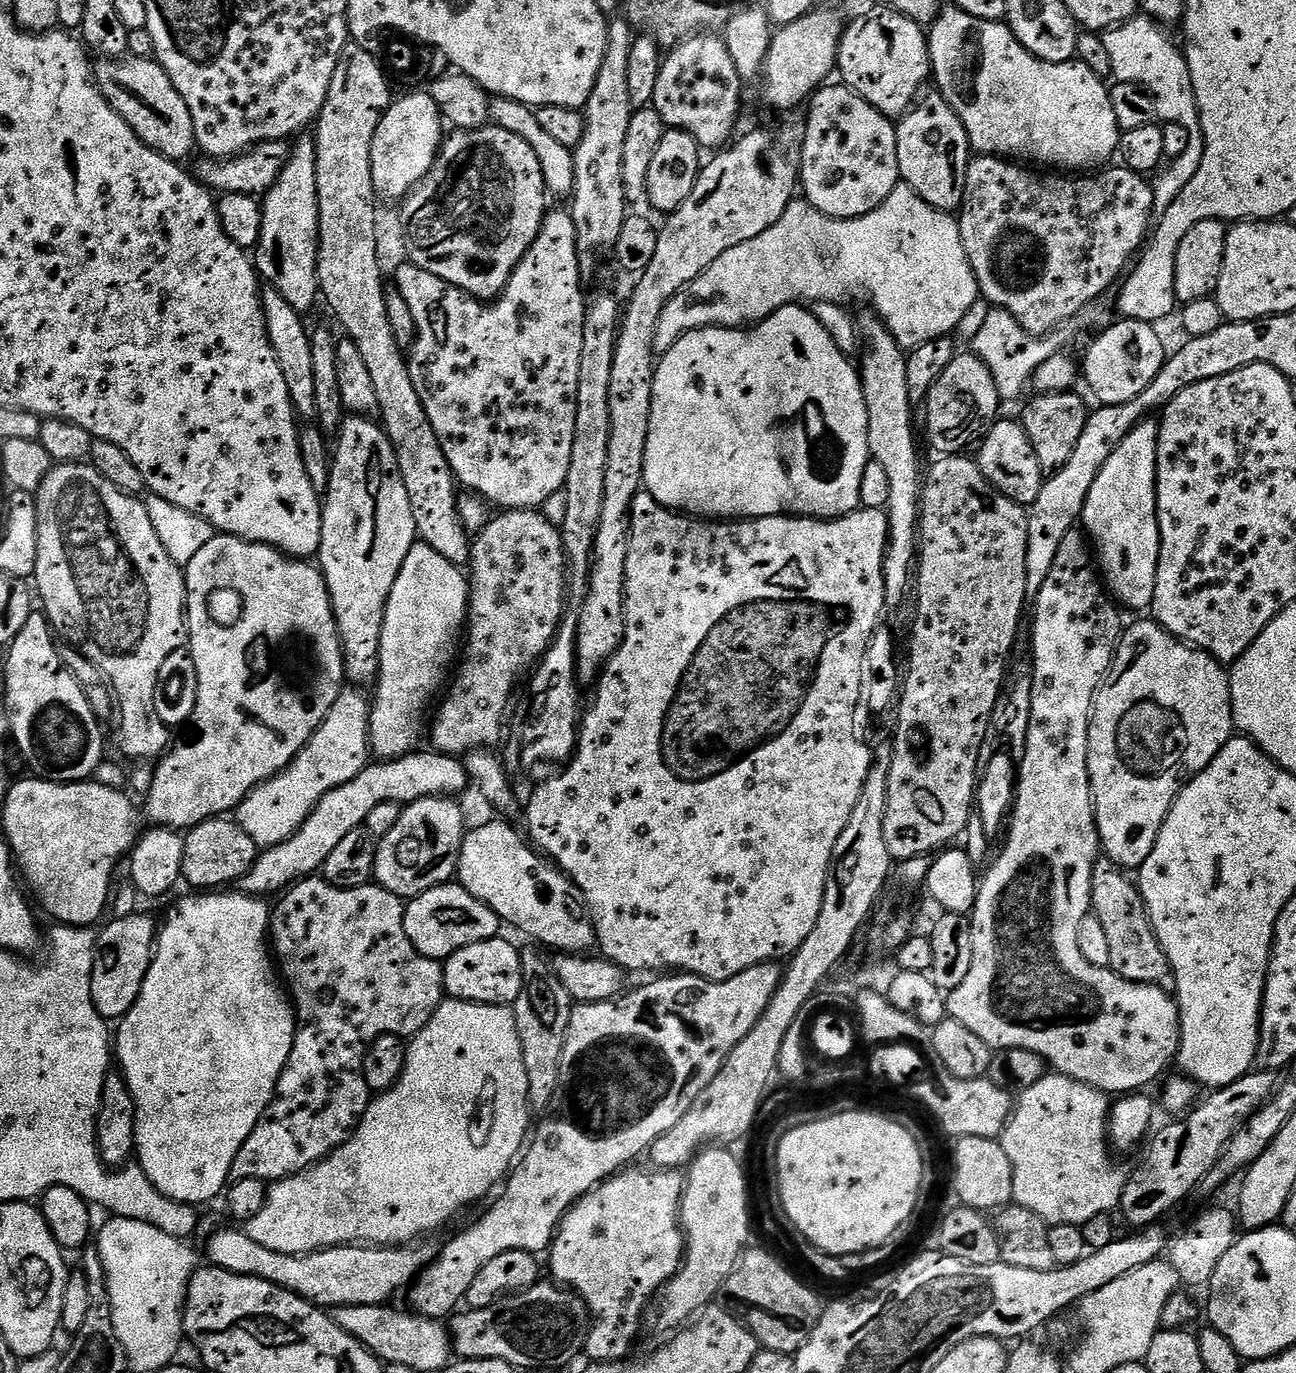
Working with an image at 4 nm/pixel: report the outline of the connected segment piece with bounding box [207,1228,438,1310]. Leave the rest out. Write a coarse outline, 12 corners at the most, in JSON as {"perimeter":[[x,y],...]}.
{"perimeter":[[232,1228],[209,1265],[325,1310],[387,1305],[437,1245],[341,1244],[304,1256]]}

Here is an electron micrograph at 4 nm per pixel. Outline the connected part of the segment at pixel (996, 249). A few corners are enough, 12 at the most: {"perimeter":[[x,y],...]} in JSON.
{"perimeter":[[973,155],[980,295],[1032,336],[1133,263],[1154,212],[1123,166]]}

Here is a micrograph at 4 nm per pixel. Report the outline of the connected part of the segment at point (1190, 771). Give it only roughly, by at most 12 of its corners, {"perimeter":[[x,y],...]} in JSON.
{"perimeter":[[1151,618],[1092,701],[1103,855],[1150,858],[1232,739],[1230,672]]}

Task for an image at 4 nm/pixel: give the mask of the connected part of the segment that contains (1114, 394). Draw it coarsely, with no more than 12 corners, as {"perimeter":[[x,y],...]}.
{"perimeter":[[1117,319],[1082,360],[1101,405],[1138,398],[1165,364],[1145,320]]}

